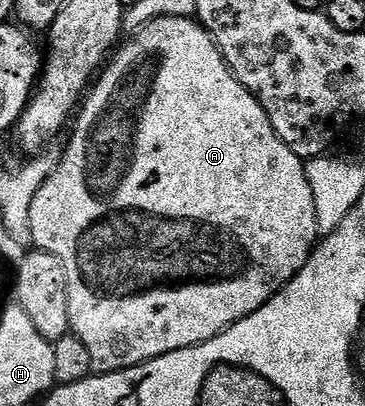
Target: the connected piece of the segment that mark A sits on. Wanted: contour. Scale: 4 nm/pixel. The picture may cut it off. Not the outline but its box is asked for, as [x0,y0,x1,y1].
[28,16,318,374]

